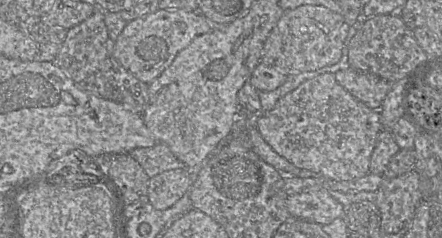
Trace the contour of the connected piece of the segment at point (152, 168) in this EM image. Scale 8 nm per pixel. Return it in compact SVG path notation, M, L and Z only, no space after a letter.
M157 142L152 147L135 148L128 154L141 165L149 178L169 170L187 169L163 143Z

